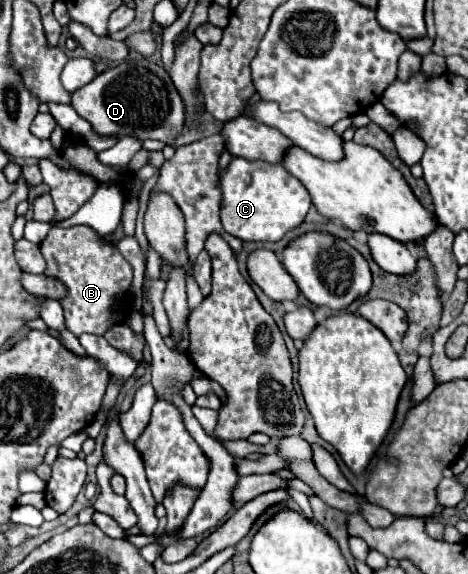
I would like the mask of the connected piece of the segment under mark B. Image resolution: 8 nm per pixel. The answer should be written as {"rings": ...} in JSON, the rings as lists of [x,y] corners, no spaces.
{"rings":[[[52,226],[48,236],[40,242],[40,252],[46,260],[44,274],[60,280],[66,286],[66,296],[60,300],[64,308],[66,328],[80,336],[84,332],[102,336],[114,324],[124,322],[132,308],[128,300],[132,284],[132,266],[122,258],[122,254],[100,242],[100,236],[88,226]]]}

